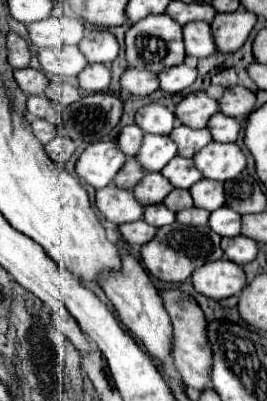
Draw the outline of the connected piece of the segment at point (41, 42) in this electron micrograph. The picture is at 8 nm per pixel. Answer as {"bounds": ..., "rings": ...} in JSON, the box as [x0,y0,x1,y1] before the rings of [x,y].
{"bounds":[27,17,85,49],"rings":[[[49,17],[27,25],[27,31],[29,41],[41,49],[41,47],[77,45],[85,33],[85,25],[69,17]]]}

